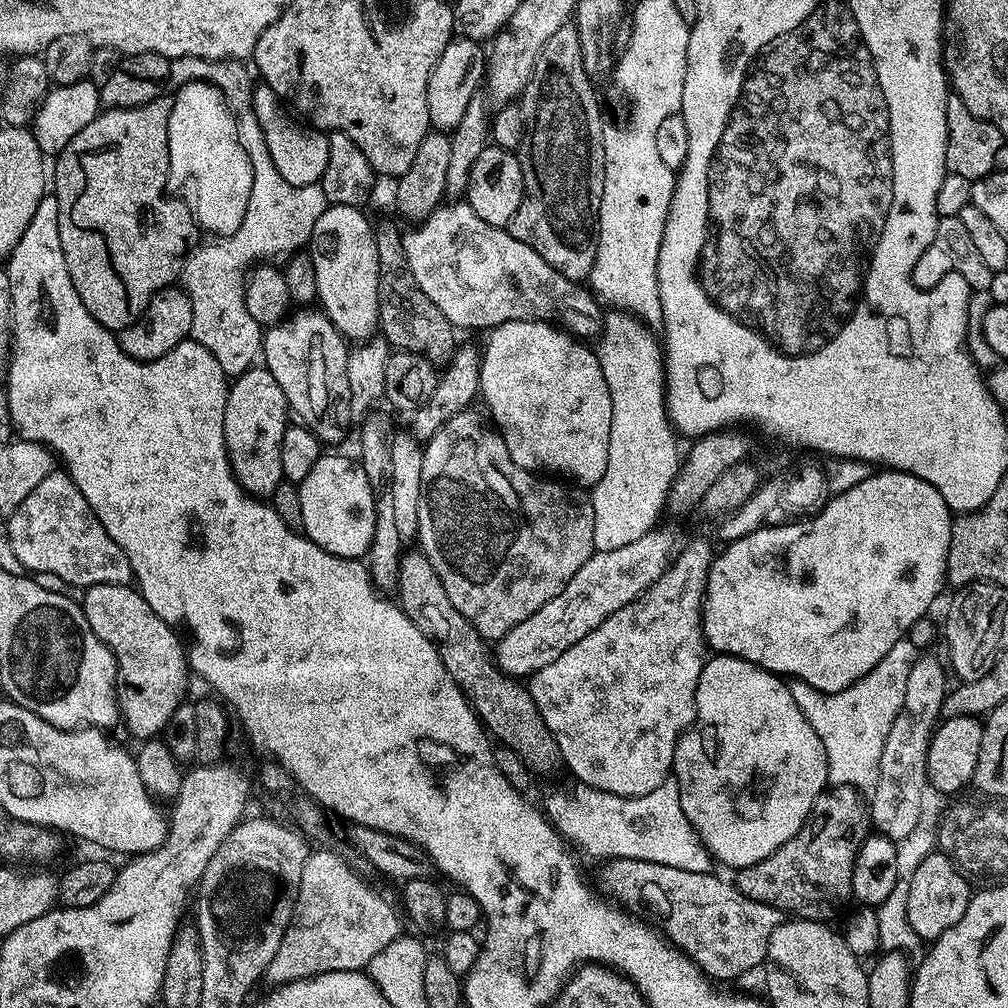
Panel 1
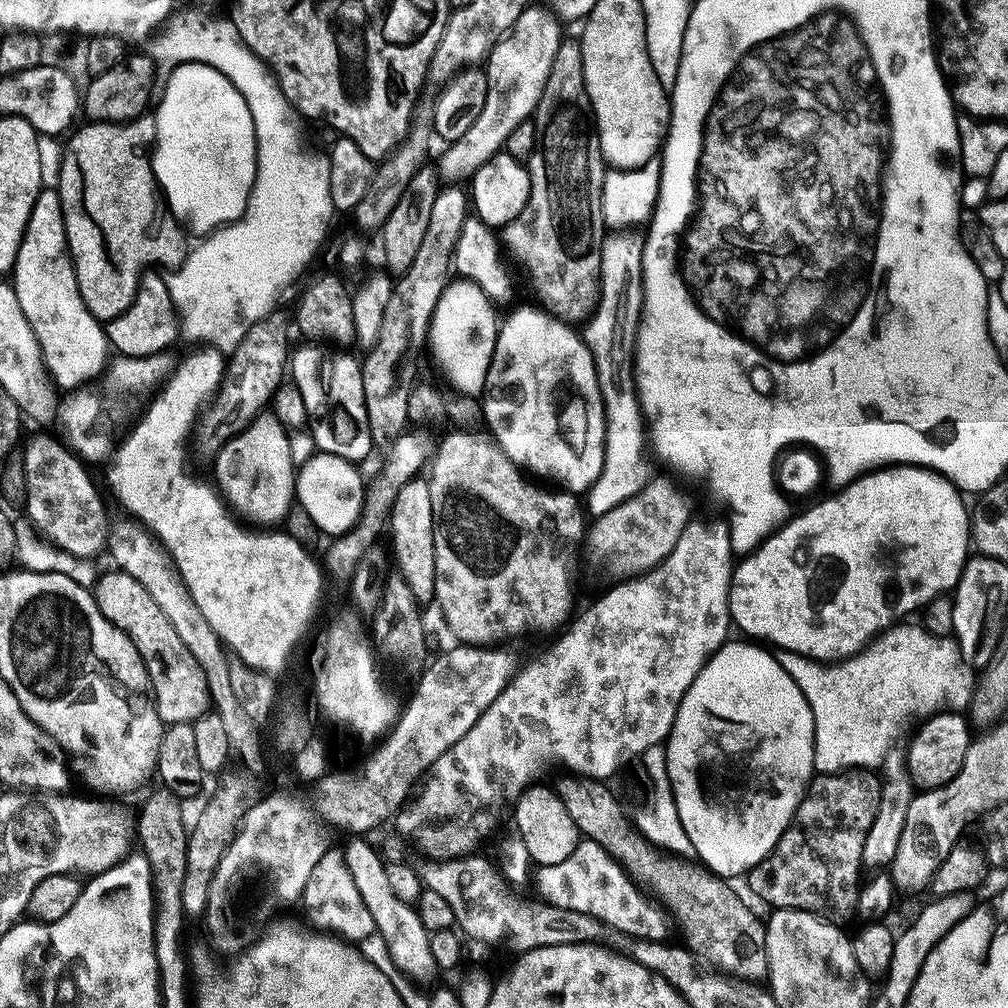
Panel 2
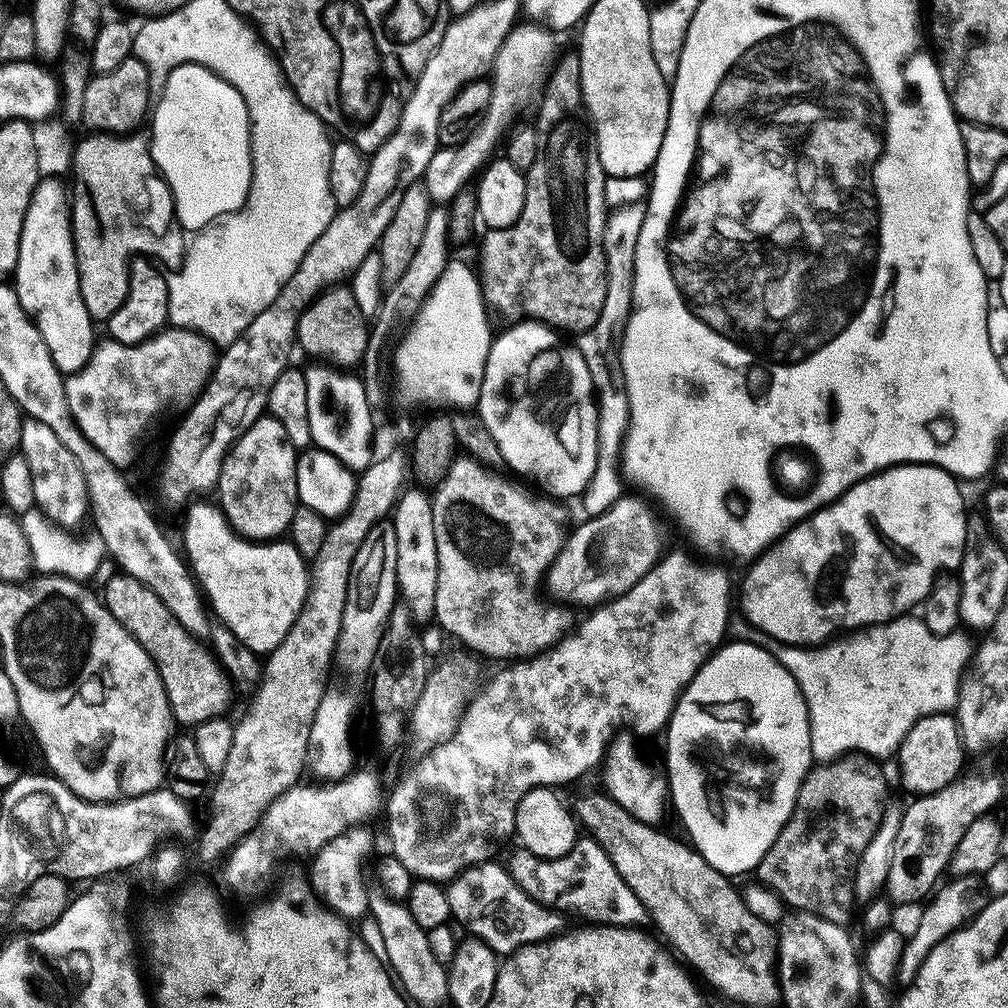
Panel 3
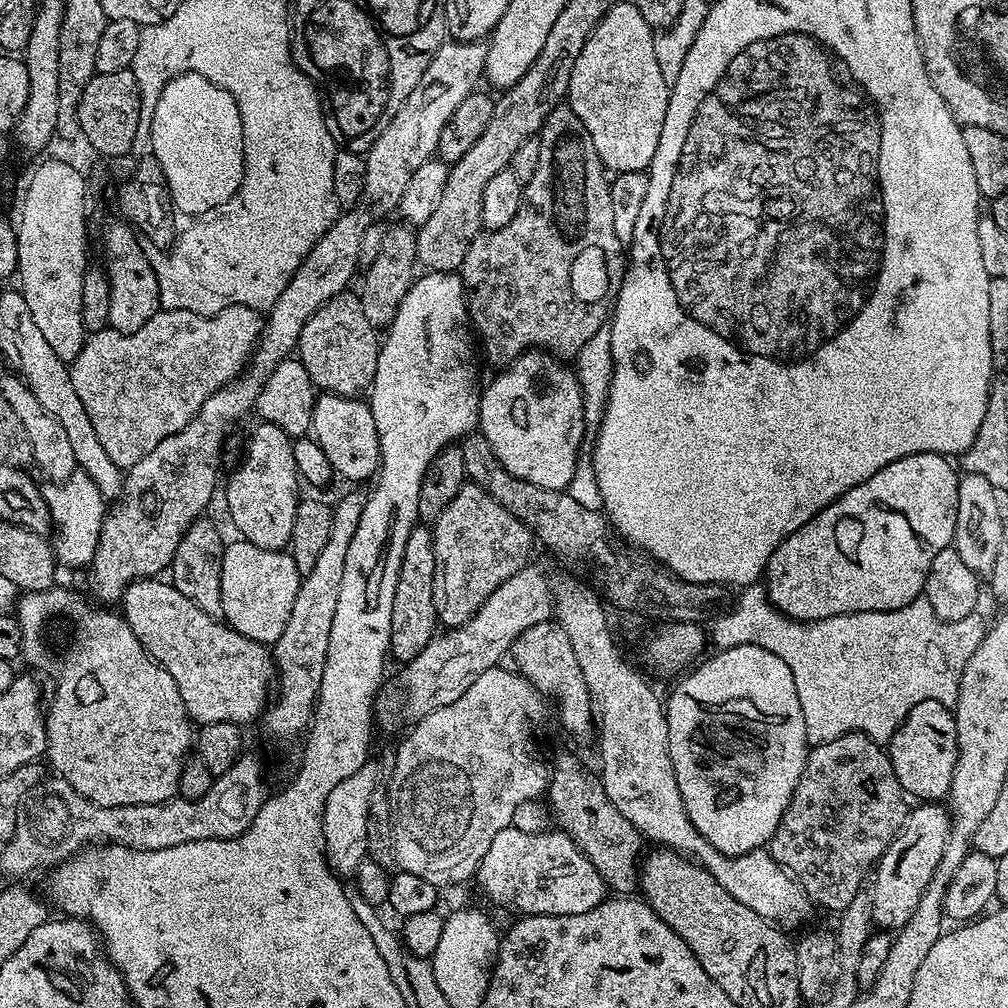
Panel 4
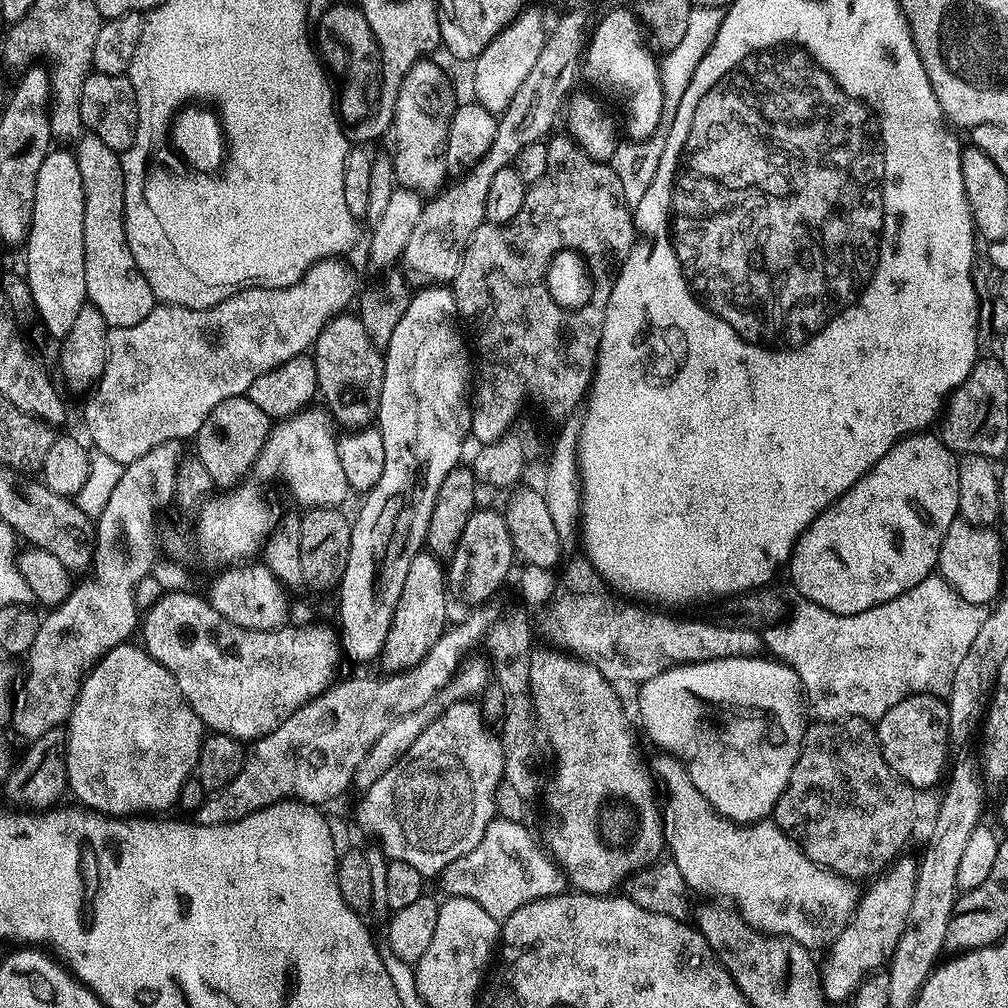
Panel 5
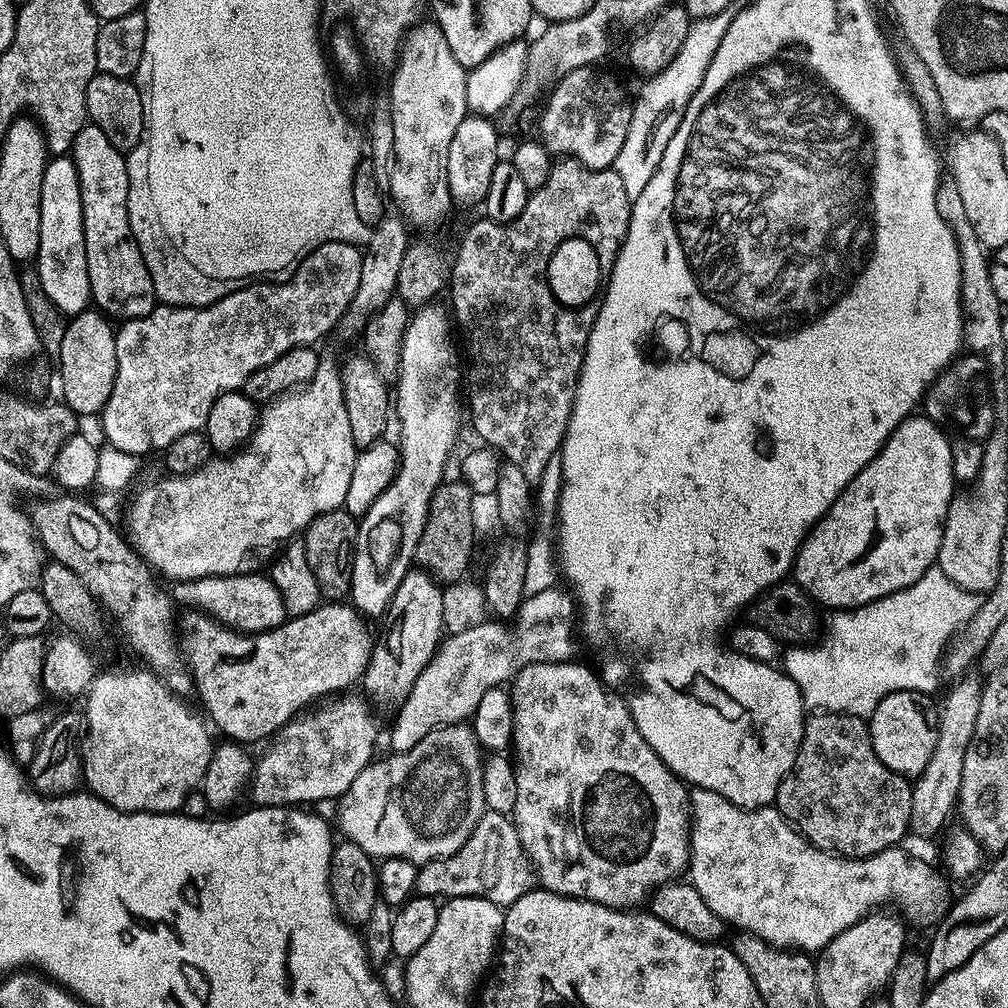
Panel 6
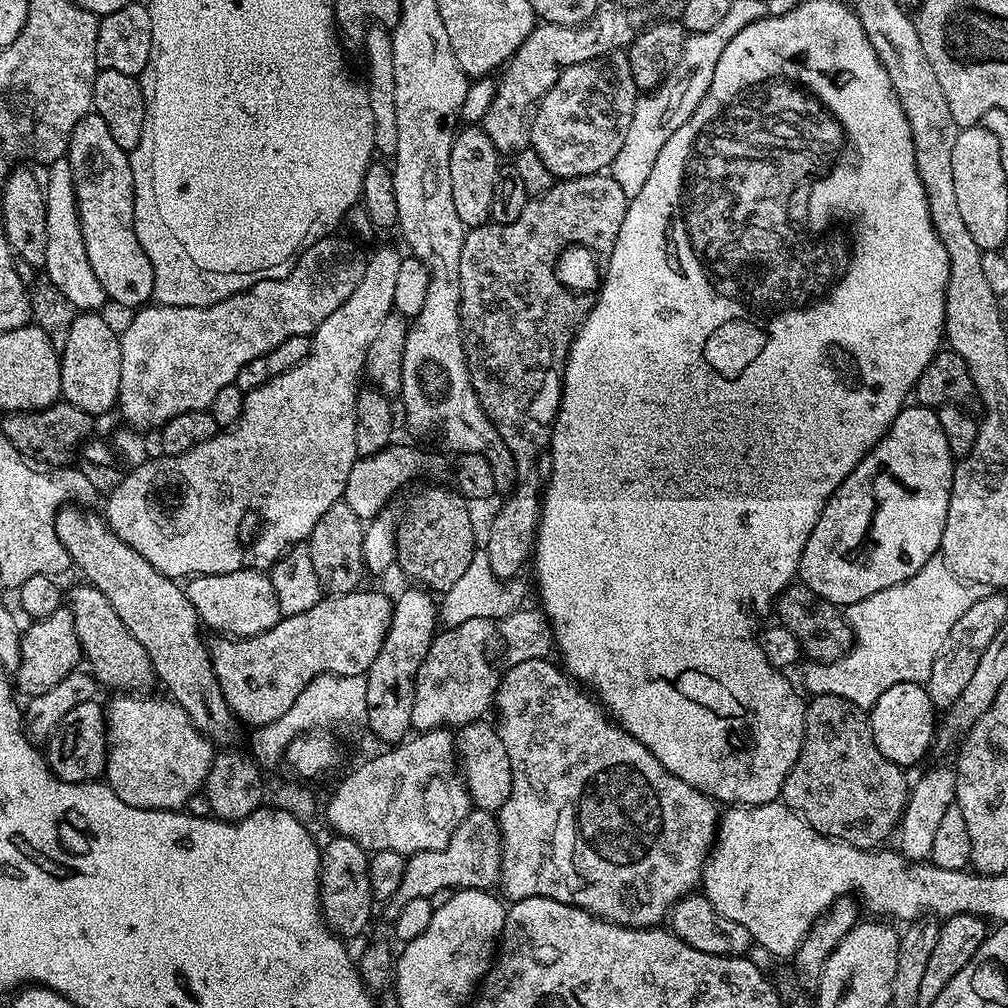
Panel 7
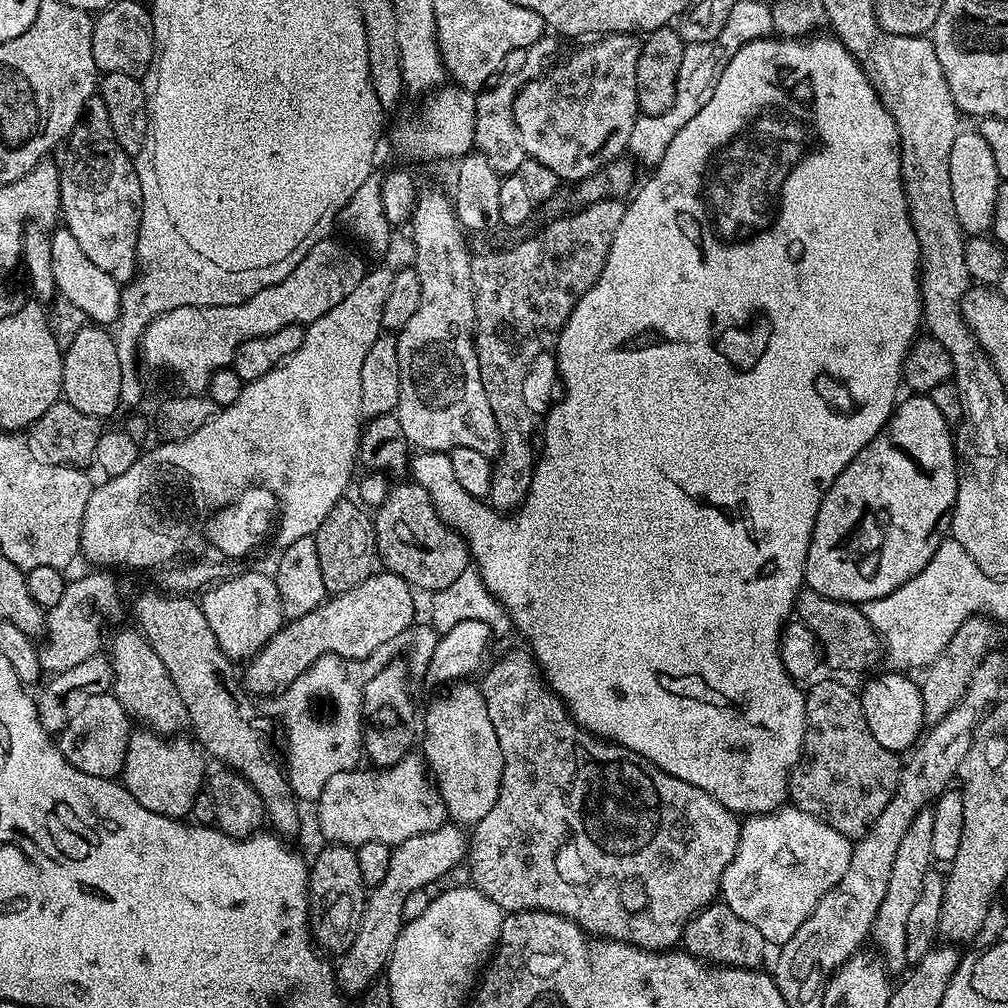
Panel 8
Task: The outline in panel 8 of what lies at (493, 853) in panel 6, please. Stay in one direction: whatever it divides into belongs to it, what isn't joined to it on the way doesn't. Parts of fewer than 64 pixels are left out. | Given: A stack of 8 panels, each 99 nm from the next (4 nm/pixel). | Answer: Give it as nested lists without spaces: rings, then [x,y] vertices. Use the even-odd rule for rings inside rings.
[[[445,822],[436,832],[427,832],[406,838],[406,842],[395,845],[390,854],[390,867],[386,878],[367,893],[364,908],[358,913],[354,942],[339,957],[335,965],[336,982],[340,991],[349,997],[359,997],[385,971],[394,942],[405,923],[402,906],[406,894],[414,894],[419,888],[427,889],[428,884],[440,880],[455,864],[463,865],[466,860],[469,837],[465,829],[455,822]]]

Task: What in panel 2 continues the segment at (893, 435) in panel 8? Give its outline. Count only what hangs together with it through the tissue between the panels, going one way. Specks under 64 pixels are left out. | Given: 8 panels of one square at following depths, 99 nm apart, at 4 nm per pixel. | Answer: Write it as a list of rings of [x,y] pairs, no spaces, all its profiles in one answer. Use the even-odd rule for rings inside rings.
[[[885,466],[879,470],[865,472],[851,484],[841,487],[837,496],[828,496],[821,504],[805,510],[801,516],[793,515],[791,519],[780,525],[756,547],[744,560],[732,569],[732,580],[728,584],[728,614],[733,625],[736,624],[745,632],[745,637],[756,642],[777,644],[777,649],[796,652],[807,656],[809,660],[819,662],[841,662],[855,656],[861,649],[868,647],[881,633],[903,621],[911,612],[919,613],[921,609],[938,596],[955,589],[960,581],[964,563],[970,559],[970,508],[964,505],[965,497],[959,488],[933,472],[931,468],[919,466]]]

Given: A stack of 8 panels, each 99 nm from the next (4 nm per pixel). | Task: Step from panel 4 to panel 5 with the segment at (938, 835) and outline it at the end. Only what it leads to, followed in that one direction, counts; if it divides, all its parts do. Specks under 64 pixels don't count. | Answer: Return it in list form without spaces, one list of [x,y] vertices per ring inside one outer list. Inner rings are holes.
[[[908,855],[897,856],[867,885],[869,888],[857,899],[856,911],[849,918],[846,930],[842,930],[827,949],[828,957],[822,960],[820,968],[820,986],[827,1001],[847,1001],[867,975],[887,965],[892,951],[898,946],[898,938],[902,938],[902,930],[906,930],[906,918],[910,918],[920,869],[917,857]]]

